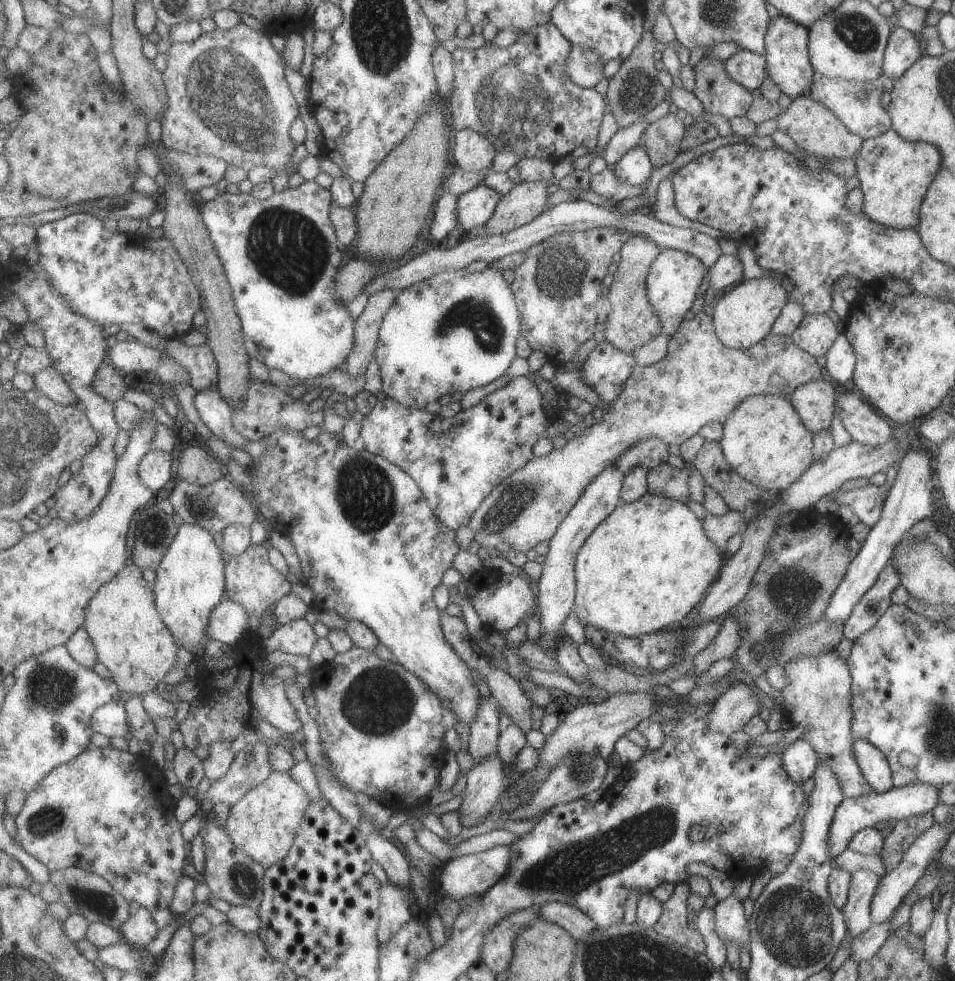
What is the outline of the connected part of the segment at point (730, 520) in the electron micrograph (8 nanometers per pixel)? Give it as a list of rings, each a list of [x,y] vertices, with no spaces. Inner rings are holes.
[[[729,509],[722,516],[711,515],[710,513],[703,520],[704,530],[708,538],[718,546],[721,551],[727,550],[728,539],[734,534],[742,534],[748,522],[744,515],[737,510]]]

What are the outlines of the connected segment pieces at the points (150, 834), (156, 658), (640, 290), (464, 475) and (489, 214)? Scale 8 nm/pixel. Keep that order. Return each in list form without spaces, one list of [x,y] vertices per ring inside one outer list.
[[[92,746],[78,758],[53,770],[36,790],[28,792],[26,808],[16,817],[18,840],[30,854],[47,864],[53,871],[80,867],[107,878],[114,885],[114,888],[126,896],[129,901],[135,900],[153,913],[157,910],[169,909],[174,902],[174,898],[176,898],[176,888],[180,884],[180,878],[184,876],[184,870],[186,870],[188,861],[190,861],[188,848],[186,848],[186,838],[182,834],[183,822],[180,822],[180,819],[176,816],[177,800],[168,790],[170,785],[165,779],[164,768],[156,765],[151,757],[134,755],[132,752],[119,750],[112,746],[104,748]]]
[[[135,562],[127,566],[122,573],[118,574],[112,582],[106,582],[96,598],[88,606],[86,616],[86,630],[90,632],[90,638],[96,643],[98,660],[111,672],[112,678],[119,683],[121,690],[132,695],[148,695],[164,682],[164,678],[174,670],[178,664],[179,642],[175,634],[170,630],[163,614],[157,605],[155,591],[156,584],[151,584],[144,576],[144,569]]]
[[[633,235],[624,243],[622,258],[617,271],[609,281],[608,300],[612,314],[605,320],[606,341],[621,351],[631,353],[636,347],[644,346],[663,333],[663,326],[647,297],[647,274],[652,261],[664,249],[644,235]]]
[[[521,376],[512,379],[512,382],[510,382],[508,386],[494,391],[479,405],[476,405],[471,409],[463,409],[455,417],[451,418],[443,418],[439,414],[432,414],[432,412],[428,412],[425,407],[412,408],[406,406],[405,404],[398,402],[395,398],[387,396],[384,400],[377,403],[369,415],[364,416],[361,423],[361,439],[365,443],[366,450],[386,457],[388,460],[395,462],[398,466],[404,467],[404,470],[412,473],[416,482],[420,483],[420,486],[427,494],[431,505],[435,507],[436,514],[439,515],[439,517],[443,519],[449,527],[460,530],[462,526],[470,526],[472,519],[475,516],[475,512],[483,505],[483,502],[487,500],[491,492],[494,492],[494,490],[498,488],[502,488],[504,481],[507,481],[517,470],[525,469],[528,464],[530,464],[530,461],[535,457],[534,448],[536,448],[536,444],[538,444],[542,438],[547,438],[546,434],[548,434],[548,428],[550,428],[550,424],[556,420],[561,421],[561,418],[557,415],[553,417],[544,407],[544,394],[542,394],[540,386],[532,380],[532,377]]]
[[[480,184],[474,190],[463,194],[459,203],[459,221],[467,232],[486,227],[505,197],[498,189]]]

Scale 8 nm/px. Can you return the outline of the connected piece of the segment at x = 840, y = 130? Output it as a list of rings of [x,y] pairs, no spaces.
[[[806,95],[792,98],[789,108],[782,110],[776,120],[778,130],[790,135],[808,155],[819,159],[853,159],[863,143],[863,138],[849,131],[829,108]]]

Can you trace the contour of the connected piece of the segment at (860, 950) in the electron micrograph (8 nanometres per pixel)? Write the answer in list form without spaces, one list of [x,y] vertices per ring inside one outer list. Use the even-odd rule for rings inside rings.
[[[891,918],[883,923],[872,923],[868,930],[854,937],[851,942],[851,956],[858,964],[868,962],[888,940],[891,930]]]

